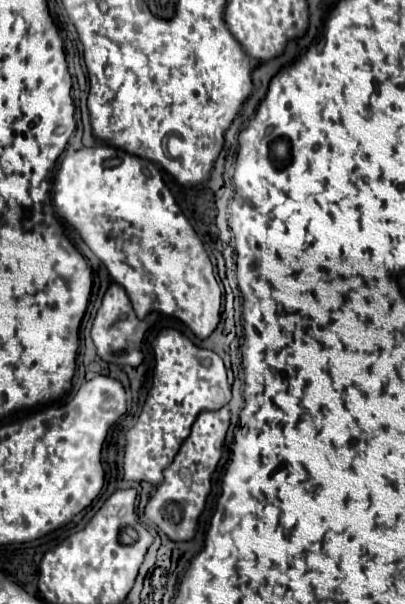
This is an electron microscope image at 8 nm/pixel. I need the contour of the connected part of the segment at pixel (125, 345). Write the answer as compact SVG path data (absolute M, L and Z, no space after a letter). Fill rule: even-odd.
M111 284L109 290L103 296L103 304L95 316L95 322L91 326L91 338L95 342L97 354L105 360L105 362L113 362L113 364L123 364L123 366L139 366L143 360L141 354L141 340L143 334L147 330L147 322L139 320L123 286L119 284Z

